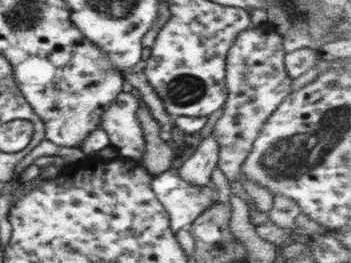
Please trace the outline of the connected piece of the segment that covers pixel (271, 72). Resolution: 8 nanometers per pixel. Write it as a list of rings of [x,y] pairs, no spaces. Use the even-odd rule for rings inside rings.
[[[251,24],[246,31],[238,33],[234,45],[226,57],[226,87],[228,97],[222,107],[222,117],[216,121],[212,134],[216,134],[220,142],[218,168],[231,184],[232,192],[256,207],[252,197],[248,195],[241,183],[241,168],[246,157],[252,151],[254,140],[260,134],[260,128],[268,120],[270,114],[280,102],[291,92],[293,79],[286,73],[284,66],[285,49],[283,36],[275,31],[266,31],[260,25]]]

